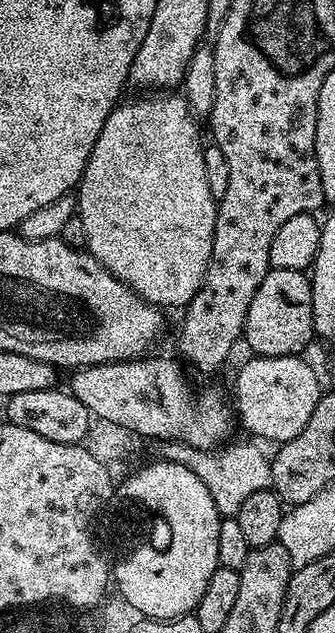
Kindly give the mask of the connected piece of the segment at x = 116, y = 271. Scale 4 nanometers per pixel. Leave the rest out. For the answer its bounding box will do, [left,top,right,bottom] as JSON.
[78,94,218,310]

